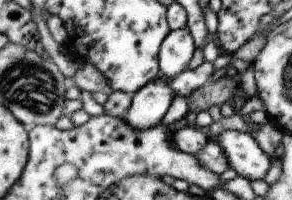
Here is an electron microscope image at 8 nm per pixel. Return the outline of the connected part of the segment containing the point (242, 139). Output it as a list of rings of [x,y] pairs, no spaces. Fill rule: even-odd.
[[[223,130],[219,135],[207,131],[210,141],[218,142],[228,158],[228,166],[244,179],[261,180],[268,172],[271,162],[260,149],[252,134],[238,130]]]

